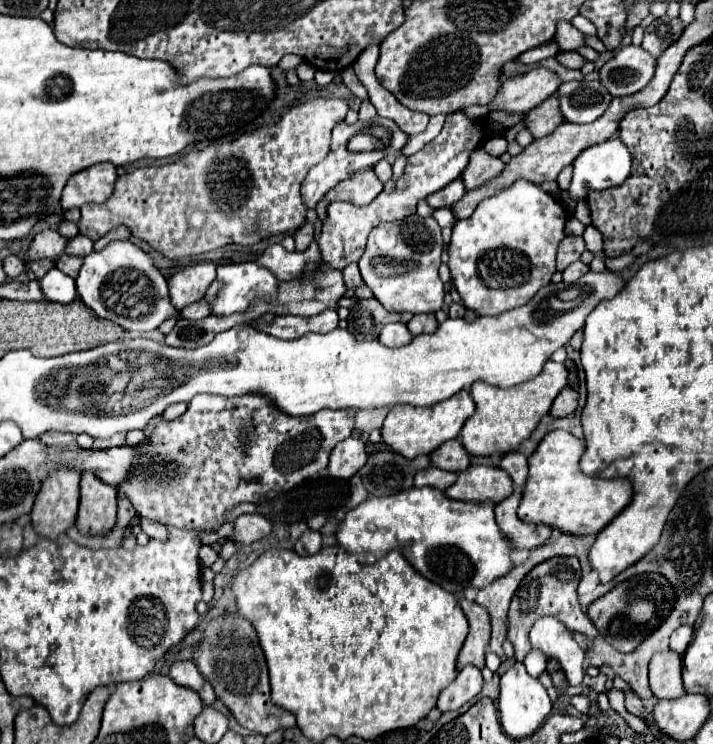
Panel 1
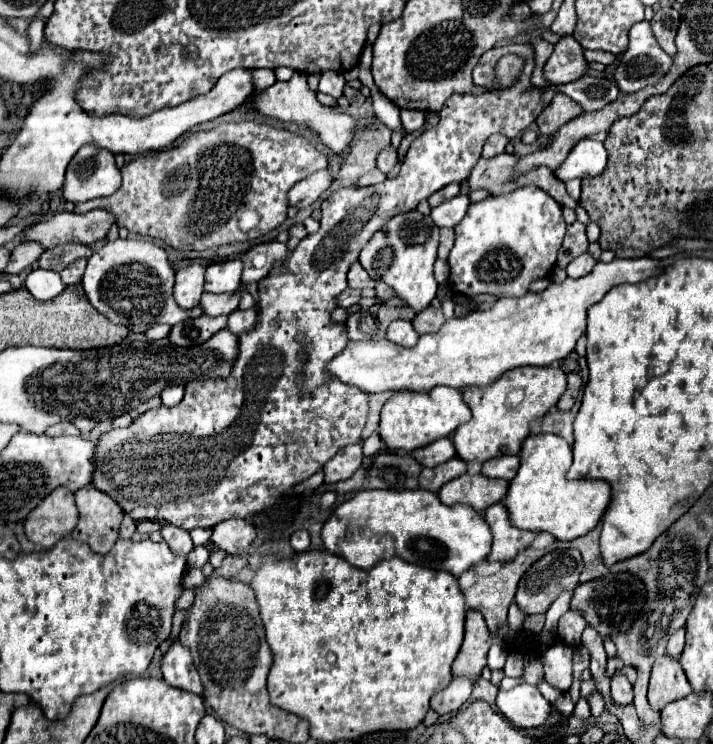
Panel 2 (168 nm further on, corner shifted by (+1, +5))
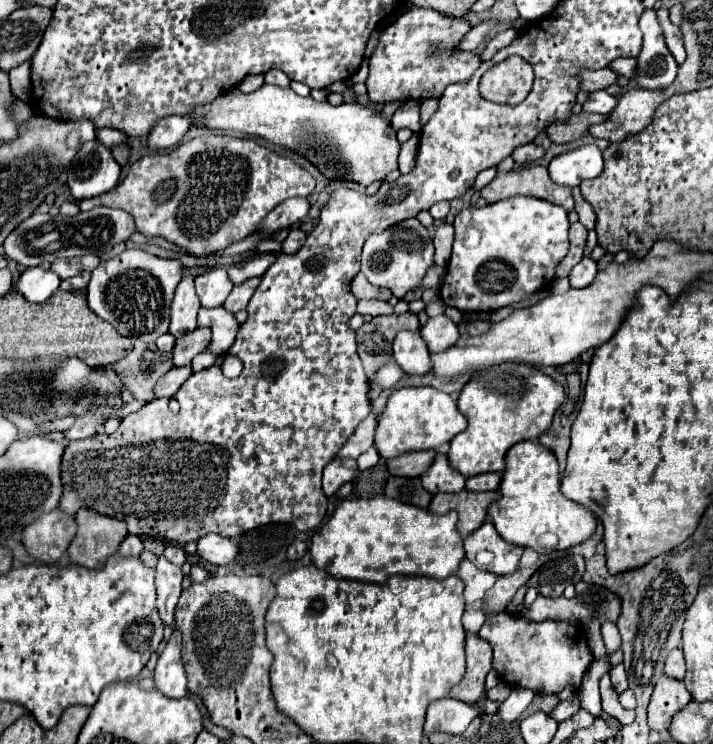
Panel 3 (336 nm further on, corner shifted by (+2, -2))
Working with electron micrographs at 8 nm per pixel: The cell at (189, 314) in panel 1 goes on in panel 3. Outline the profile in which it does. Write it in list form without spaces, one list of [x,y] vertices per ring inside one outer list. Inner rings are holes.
[[[247,279],[247,283],[241,283],[241,285],[233,287],[233,291],[231,291],[231,295],[225,299],[223,307],[225,307],[227,311],[231,311],[231,313],[237,313],[237,311],[245,309],[247,303],[249,303],[249,299],[251,299],[253,293],[255,293],[259,281],[261,281],[261,279]]]

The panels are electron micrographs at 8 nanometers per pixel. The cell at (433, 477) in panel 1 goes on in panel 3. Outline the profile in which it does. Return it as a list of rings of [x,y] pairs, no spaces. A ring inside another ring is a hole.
[[[441,453],[435,457],[435,463],[421,477],[423,487],[431,495],[435,495],[435,493],[457,493],[457,491],[465,489],[465,481],[467,481],[467,477],[461,475],[457,469],[453,469],[447,455],[441,455]]]

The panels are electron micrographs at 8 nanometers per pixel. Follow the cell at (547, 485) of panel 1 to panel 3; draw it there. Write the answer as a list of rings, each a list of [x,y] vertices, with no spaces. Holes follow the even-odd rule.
[[[521,441],[507,451],[505,461],[507,467],[499,487],[501,499],[489,507],[489,519],[505,541],[533,547],[539,553],[551,553],[553,549],[579,545],[595,533],[595,515],[559,491],[559,463],[551,449],[535,441]]]

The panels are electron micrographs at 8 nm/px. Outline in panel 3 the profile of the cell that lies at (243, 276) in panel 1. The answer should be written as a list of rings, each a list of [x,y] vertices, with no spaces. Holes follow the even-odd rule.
[[[215,267],[215,269],[209,269],[207,273],[197,275],[195,287],[197,287],[197,295],[203,307],[219,307],[231,293],[233,283],[225,267]]]

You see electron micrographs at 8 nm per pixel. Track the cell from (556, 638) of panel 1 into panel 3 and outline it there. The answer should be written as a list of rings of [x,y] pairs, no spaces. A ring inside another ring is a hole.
[[[574,695],[572,698],[560,702],[557,707],[550,712],[550,715],[560,723],[576,714],[580,708],[580,701],[577,695]]]

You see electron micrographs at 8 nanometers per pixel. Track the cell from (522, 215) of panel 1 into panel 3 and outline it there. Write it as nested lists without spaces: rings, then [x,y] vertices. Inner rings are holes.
[[[511,197],[511,199],[505,199],[505,201],[497,201],[493,205],[487,205],[487,207],[469,207],[469,209],[463,209],[457,217],[455,217],[455,243],[453,243],[453,253],[451,253],[451,259],[449,259],[449,265],[447,265],[447,275],[443,279],[443,285],[441,285],[441,299],[445,305],[451,305],[451,307],[457,307],[459,311],[495,311],[499,307],[507,307],[509,303],[515,303],[519,299],[523,299],[525,295],[537,291],[537,289],[543,289],[543,287],[549,287],[549,283],[553,281],[555,277],[555,267],[557,263],[567,255],[567,249],[569,249],[569,239],[567,239],[567,231],[569,231],[569,221],[567,221],[567,211],[563,211],[563,207],[559,205],[553,205],[553,203],[547,203],[543,199],[537,199],[537,197]]]

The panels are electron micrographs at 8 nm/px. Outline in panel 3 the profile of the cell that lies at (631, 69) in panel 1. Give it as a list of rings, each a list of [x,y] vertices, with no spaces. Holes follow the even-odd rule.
[[[645,9],[639,19],[643,47],[637,55],[635,81],[641,89],[669,87],[677,77],[677,63],[667,47],[655,47],[655,9]]]

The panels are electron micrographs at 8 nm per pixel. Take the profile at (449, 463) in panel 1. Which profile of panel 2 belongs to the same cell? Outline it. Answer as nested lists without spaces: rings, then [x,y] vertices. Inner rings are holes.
[[[440,438],[440,440],[436,440],[436,442],[432,442],[432,444],[424,446],[424,448],[418,448],[418,450],[412,452],[410,456],[412,456],[418,464],[432,468],[432,466],[444,464],[444,462],[448,462],[450,458],[454,458],[454,456],[456,456],[456,450],[454,450],[454,444],[452,444],[450,438]]]

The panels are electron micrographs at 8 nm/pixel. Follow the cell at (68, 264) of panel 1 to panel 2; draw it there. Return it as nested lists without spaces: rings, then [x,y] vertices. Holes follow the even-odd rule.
[[[80,258],[80,260],[72,262],[68,268],[64,268],[64,270],[60,272],[64,284],[78,284],[78,282],[82,280],[84,268],[86,268],[86,258]]]

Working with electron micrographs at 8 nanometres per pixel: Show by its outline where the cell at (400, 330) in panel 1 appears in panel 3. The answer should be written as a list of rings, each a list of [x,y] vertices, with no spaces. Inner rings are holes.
[[[399,331],[395,335],[393,357],[409,375],[425,375],[431,371],[429,349],[417,331]]]

